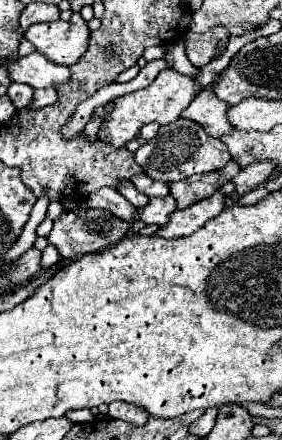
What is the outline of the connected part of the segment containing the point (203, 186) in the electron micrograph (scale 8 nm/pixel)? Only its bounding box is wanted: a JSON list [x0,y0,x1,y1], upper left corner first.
[169,163,241,207]

